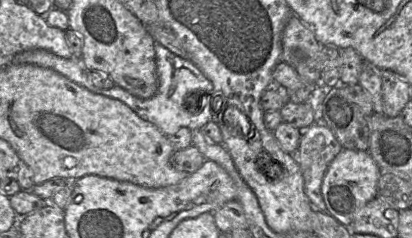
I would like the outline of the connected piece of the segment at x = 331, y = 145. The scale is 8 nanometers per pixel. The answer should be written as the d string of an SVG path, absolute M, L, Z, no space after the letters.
M312 124L300 134L295 159L304 179L304 190L314 210L327 212L321 184L330 162L342 150L331 130L324 124Z

